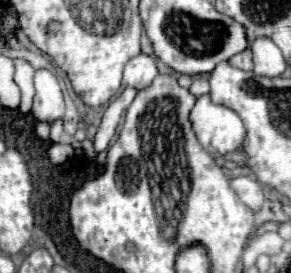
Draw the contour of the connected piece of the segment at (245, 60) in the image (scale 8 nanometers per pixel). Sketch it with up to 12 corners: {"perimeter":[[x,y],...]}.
{"perimeter":[[251,48],[227,60],[231,66],[251,70]]}

